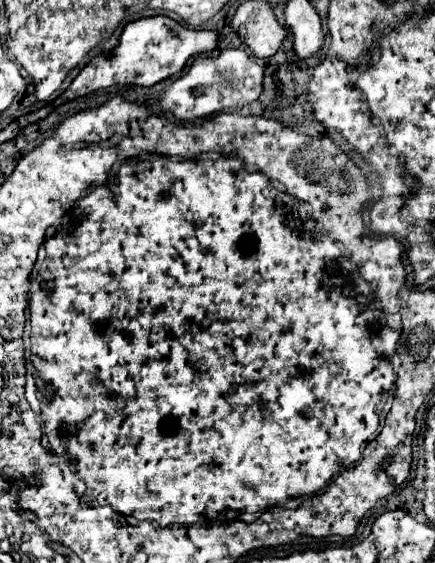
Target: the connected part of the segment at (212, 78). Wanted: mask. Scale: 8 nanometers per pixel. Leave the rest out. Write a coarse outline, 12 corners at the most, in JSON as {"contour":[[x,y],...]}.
{"contour":[[242,49],[198,57],[160,97],[180,121],[244,107],[264,67]]}

